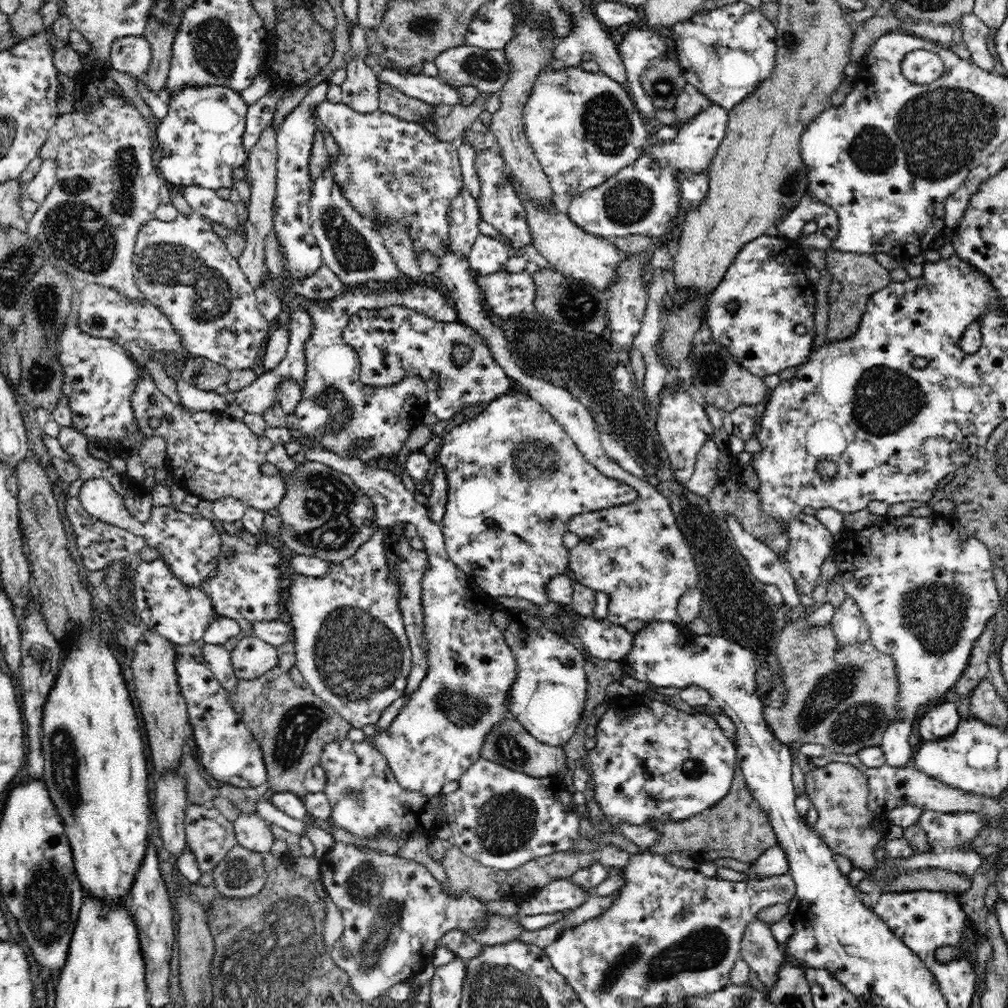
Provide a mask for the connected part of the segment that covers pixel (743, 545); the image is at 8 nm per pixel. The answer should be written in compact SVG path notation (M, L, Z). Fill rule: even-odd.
M726 514L724 518L737 544L736 549L740 550L747 560L752 574L766 586L776 585L780 589L784 608L800 610L803 605L800 602L794 578L786 569L783 560L772 552L768 545L764 545L762 541L748 534L733 514Z

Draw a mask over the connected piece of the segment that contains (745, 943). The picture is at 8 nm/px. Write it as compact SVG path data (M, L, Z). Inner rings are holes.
M757 918L752 919L745 928L739 954L770 992L776 986L777 974L785 962L770 925Z

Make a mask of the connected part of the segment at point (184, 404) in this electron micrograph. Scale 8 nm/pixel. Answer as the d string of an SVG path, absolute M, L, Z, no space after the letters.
M176 376L174 381L177 384L177 391L181 398L180 407L183 412L194 416L207 413L222 415L222 411L229 406L226 397L216 391L200 390L188 384L181 376Z

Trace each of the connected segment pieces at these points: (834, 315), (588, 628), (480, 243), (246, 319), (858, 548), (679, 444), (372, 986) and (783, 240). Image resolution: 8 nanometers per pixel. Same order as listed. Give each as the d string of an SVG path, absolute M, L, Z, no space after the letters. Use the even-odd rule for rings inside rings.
M832 248L827 252L824 264L833 278L842 284L842 291L839 296L836 296L836 300L832 300L831 304L829 303L831 307L828 310L830 317L827 320L826 342L851 338L858 330L869 297L892 283L890 271L880 265L875 256L841 252Z
M575 611L577 634L590 655L602 660L620 661L632 650L634 634L628 632L624 625L612 624L607 618L582 616Z
M481 234L472 246L468 261L472 272L490 274L504 270L510 257L511 254L503 243Z
M195 211L190 215L179 214L173 222L153 219L144 224L137 236L133 265L133 275L142 298L168 317L189 356L207 358L229 370L253 369L258 364L258 356L270 334L268 320L258 308L254 287L204 215Z
M933 512L928 518L914 518L911 515L906 516L906 518L884 518L878 523L866 525L864 528L846 528L842 526L842 530L844 536L840 536L840 540L834 541L832 539L831 552L828 554L828 557L832 557L832 560L836 561L834 578L842 583L846 594L852 597L852 600L856 602L856 606L860 609L864 622L868 625L869 640L872 645L880 652L892 655L892 659L896 663L896 680L898 687L900 687L897 693L897 708L901 711L901 716L896 721L889 723L879 748L883 751L886 765L894 768L912 766L915 748L910 746L909 738L913 734L912 730L914 730L914 720L916 720L918 709L920 709L920 706L934 706L948 698L955 682L966 670L968 661L971 659L974 641L982 634L988 619L994 617L1000 610L1000 597L998 597L998 588L996 588L994 572L992 571L995 566L988 547L982 541L963 532L961 524L956 523L952 516L945 516L936 512Z
M664 388L663 394L659 398L655 427L668 455L668 460L671 462L673 477L681 484L686 485L694 472L698 452L715 432L709 421L706 408L704 405L698 404L685 391Z
M335 842L332 848L319 858L319 863L322 884L327 895L340 910L345 925L343 935L333 944L329 954L336 966L348 975L352 990L364 1002L384 996L392 986L414 978L431 962L444 934L452 929L462 931L477 928L480 918L489 912L482 901L468 892L462 893L461 897L456 899L448 895L426 867L414 860ZM344 948L350 950L351 957L342 955Z
M760 236L746 243L739 255L720 280L720 284L710 293L705 321L711 330L711 340L728 349L737 364L746 368L752 375L764 378L768 375L799 367L808 362L812 352L812 341L815 335L815 284L807 277L806 270L812 265L806 259L806 252L796 239L786 237ZM730 303L739 304L736 314L730 314L726 308Z

